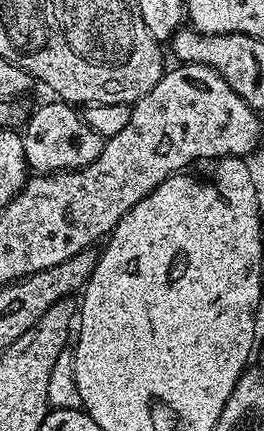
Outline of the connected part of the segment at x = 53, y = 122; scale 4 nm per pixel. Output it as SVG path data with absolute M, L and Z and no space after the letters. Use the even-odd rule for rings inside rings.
M67 102L55 103L42 105L32 117L27 117L22 128L24 161L36 174L85 168L87 164L94 162L94 158L98 158L98 154L102 154L104 149L105 137L97 134L73 105Z

